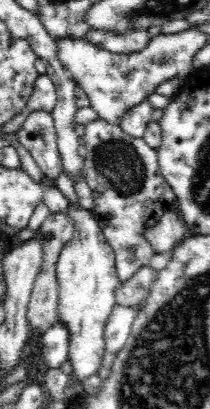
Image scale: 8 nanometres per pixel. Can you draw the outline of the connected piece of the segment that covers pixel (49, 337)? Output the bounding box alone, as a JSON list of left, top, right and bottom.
[39,322,69,368]

